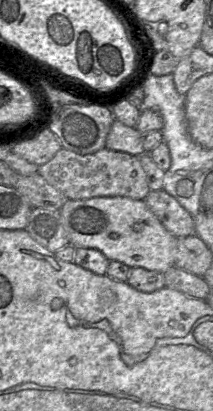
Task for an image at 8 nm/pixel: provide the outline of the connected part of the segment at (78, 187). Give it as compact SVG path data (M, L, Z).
M62 148L48 163L39 166L38 174L68 200L95 197L128 197L144 200L151 191L139 156L107 148L87 155Z

